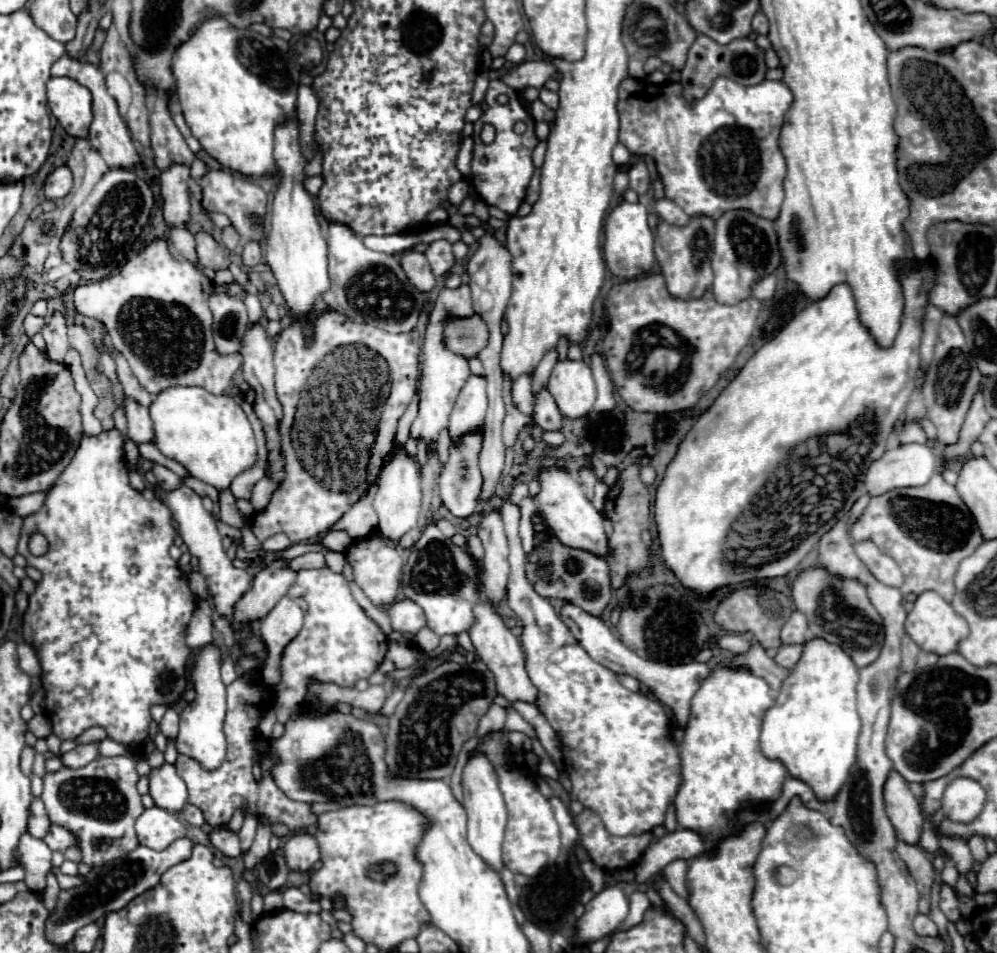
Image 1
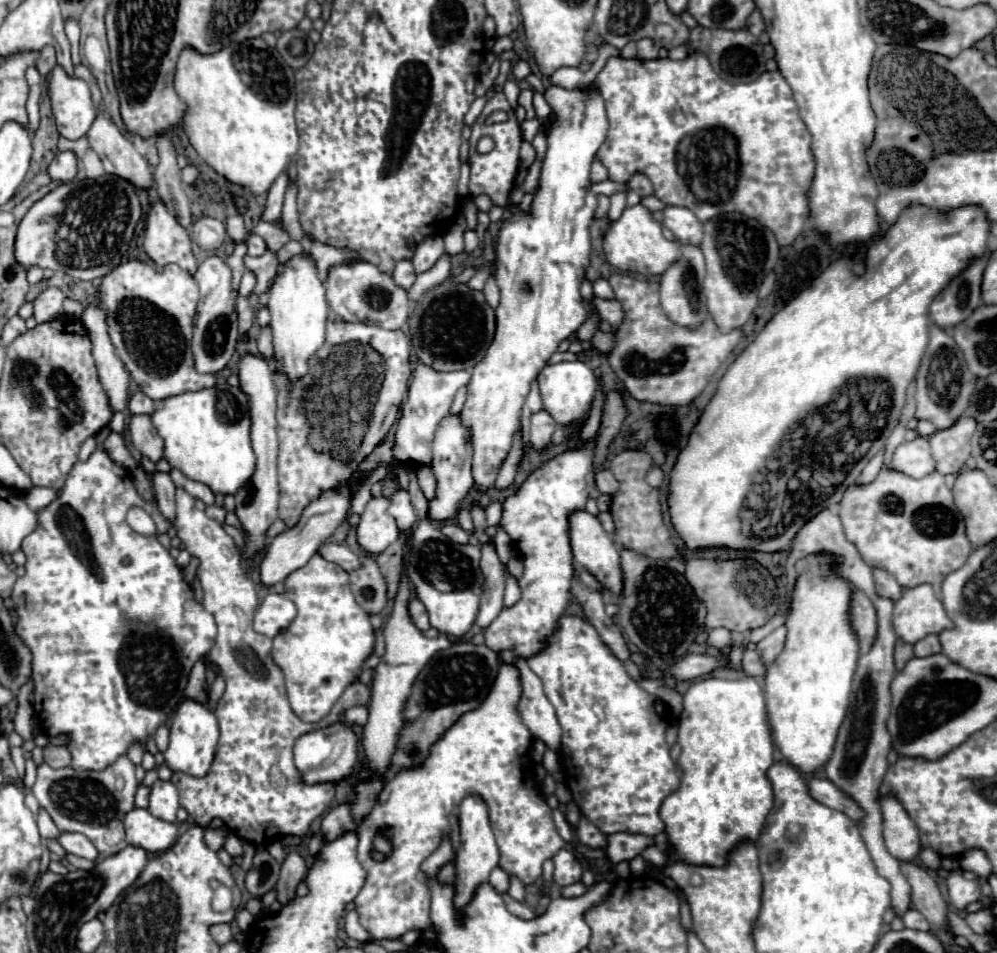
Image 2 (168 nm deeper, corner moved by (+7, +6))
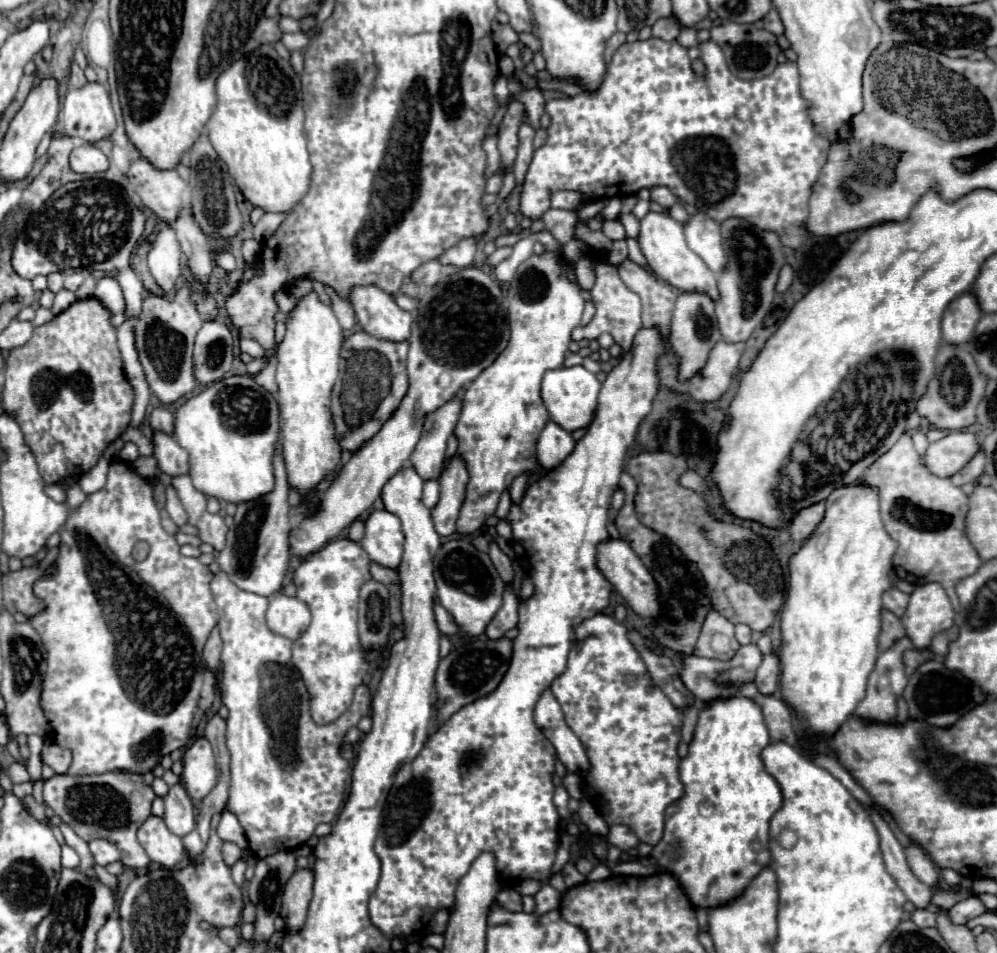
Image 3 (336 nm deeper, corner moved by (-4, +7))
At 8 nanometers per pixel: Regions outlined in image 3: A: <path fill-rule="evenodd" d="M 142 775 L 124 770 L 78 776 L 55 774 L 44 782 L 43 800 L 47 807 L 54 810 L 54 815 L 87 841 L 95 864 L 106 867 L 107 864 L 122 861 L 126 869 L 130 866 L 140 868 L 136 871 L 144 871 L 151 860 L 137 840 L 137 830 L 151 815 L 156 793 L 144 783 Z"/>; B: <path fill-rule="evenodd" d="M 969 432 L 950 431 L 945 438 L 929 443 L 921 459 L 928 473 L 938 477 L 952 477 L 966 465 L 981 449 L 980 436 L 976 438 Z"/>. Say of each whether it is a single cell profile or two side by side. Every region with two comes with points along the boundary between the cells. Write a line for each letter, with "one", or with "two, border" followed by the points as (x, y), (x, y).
A: two, border (87, 841), (94, 838), (107, 839), (119, 851), (121, 860)
B: one

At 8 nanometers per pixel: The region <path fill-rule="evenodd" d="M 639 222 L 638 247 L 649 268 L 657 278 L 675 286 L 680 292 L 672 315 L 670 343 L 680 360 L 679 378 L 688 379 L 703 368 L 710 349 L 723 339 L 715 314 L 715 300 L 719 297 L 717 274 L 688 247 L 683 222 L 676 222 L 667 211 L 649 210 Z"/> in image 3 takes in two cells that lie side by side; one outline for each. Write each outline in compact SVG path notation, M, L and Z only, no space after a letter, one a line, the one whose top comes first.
M649 210L639 222L638 247L657 278L675 286L679 292L698 291L708 294L714 301L718 299L717 274L714 274L704 260L688 247L683 232L683 222L676 222L667 211L653 212L653 210Z
M681 291L675 302L672 315L670 343L680 360L679 378L691 378L706 363L708 353L723 339L715 314L715 301L708 294L698 291Z

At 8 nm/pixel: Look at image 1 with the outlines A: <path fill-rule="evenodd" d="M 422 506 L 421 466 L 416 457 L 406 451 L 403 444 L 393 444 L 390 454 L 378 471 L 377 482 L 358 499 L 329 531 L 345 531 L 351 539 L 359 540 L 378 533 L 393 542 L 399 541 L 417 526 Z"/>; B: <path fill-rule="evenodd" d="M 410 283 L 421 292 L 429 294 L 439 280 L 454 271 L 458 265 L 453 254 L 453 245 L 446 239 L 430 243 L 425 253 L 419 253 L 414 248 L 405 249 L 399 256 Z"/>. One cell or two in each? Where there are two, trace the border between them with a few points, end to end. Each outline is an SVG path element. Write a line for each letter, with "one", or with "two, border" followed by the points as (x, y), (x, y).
A: two, border (377, 482), (372, 496), (372, 505), (378, 518), (376, 527), (378, 532)
B: two, border (425, 253), (430, 270), (439, 279)

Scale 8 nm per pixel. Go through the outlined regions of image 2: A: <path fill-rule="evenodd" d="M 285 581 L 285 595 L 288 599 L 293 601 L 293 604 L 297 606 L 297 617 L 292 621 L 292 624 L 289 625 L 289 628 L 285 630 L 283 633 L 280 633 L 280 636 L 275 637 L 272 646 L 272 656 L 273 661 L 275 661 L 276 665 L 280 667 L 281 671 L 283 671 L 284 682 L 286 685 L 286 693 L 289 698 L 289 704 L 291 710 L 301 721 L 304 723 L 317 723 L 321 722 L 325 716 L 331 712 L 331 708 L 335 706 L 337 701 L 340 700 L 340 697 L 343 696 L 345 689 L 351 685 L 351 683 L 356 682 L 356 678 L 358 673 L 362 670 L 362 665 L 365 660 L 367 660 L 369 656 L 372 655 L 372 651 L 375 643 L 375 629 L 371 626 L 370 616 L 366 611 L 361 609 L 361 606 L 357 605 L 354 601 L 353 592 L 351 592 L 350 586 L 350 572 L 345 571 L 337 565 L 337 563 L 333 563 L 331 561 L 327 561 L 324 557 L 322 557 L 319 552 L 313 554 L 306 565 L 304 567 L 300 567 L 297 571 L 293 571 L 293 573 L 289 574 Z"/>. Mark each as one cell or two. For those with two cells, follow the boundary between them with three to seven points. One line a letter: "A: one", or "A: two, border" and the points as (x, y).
A: one

